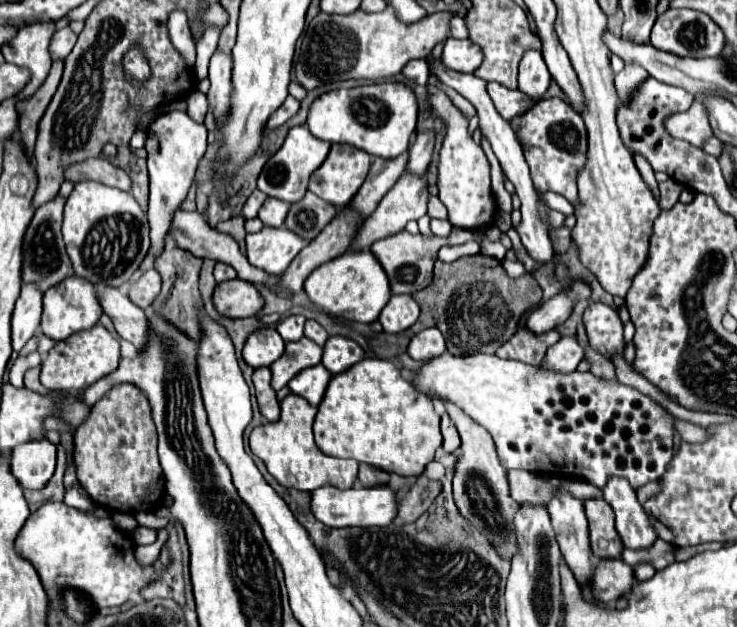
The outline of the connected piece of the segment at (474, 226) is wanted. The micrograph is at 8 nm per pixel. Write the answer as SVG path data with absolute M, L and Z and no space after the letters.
M428 86L428 100L432 104L432 110L440 114L448 124L448 132L440 150L440 164L438 164L438 190L440 190L438 196L442 204L448 208L448 220L452 226L466 230L478 230L490 226L496 214L496 202L490 188L488 158L484 150L468 134L468 120L462 116L462 112L450 102L450 98L444 92L440 92L434 86Z

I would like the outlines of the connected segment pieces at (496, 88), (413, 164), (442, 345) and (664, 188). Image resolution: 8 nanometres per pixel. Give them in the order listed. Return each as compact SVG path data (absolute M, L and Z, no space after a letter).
M488 82L488 94L490 94L498 114L504 120L512 120L518 114L524 114L534 104L534 100L528 98L524 92L510 90L510 88L506 88L506 86L498 84L498 82Z
M434 130L418 132L416 142L408 148L408 154L410 154L408 168L406 168L408 172L416 172L416 174L426 172L426 168L430 164L430 158L432 158L432 152L434 152L434 138L436 138Z
M426 328L426 330L418 332L410 340L410 346L408 346L408 354L414 360L430 360L430 358L442 354L444 350L446 350L446 342L436 328Z
M668 178L666 182L662 182L660 184L660 208L662 210L670 210L678 202L680 192L682 192L682 184L674 182L672 178Z

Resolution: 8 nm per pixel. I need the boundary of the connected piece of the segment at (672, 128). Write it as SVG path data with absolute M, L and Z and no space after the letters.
M696 100L690 110L682 114L672 114L666 118L666 130L680 140L686 140L698 148L704 146L704 142L712 136L710 122L708 122L708 110L702 100Z

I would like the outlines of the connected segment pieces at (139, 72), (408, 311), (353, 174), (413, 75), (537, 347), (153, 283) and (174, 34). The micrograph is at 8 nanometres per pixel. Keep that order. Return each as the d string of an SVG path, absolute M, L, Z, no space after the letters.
M134 46L126 54L126 58L124 58L124 70L134 80L144 80L144 78L150 76L150 66L148 66L148 62L146 62L146 58L144 58L144 54L142 54L140 48Z
M406 294L398 298L392 296L380 314L380 324L384 326L384 332L398 334L410 328L418 320L418 314L420 314L420 308L412 296L406 296Z
M332 144L328 158L312 174L308 188L336 208L344 208L360 190L368 170L370 154L350 144Z
M414 60L414 62L408 62L408 64L404 66L402 74L404 74L406 78L416 80L418 84L426 86L426 84L428 84L428 76L430 76L430 72L428 72L428 62L426 62L426 60Z
M522 326L508 342L504 342L498 348L496 356L512 358L512 360L520 360L520 362L538 366L542 362L542 358L546 356L546 350L552 344L556 344L558 340L560 340L560 332L556 328L542 332L542 334L534 334L526 326Z
M154 268L146 270L136 282L132 282L130 292L128 292L130 300L136 306L140 306L142 310L148 308L156 300L158 294L160 294L160 278L158 278L158 272Z
M174 12L174 16L170 16L170 20L168 20L168 30L170 30L172 44L180 50L180 54L184 54L186 64L190 68L194 68L196 50L194 50L194 40L190 36L186 14L184 12Z

